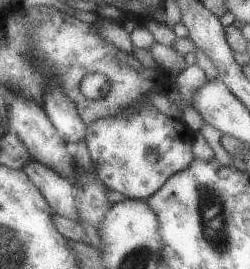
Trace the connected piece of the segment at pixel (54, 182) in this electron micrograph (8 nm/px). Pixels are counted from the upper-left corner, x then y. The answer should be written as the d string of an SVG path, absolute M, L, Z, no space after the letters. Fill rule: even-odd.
M34 159L28 162L23 171L29 175L30 180L44 195L56 215L80 221L75 200L75 186L68 177Z

